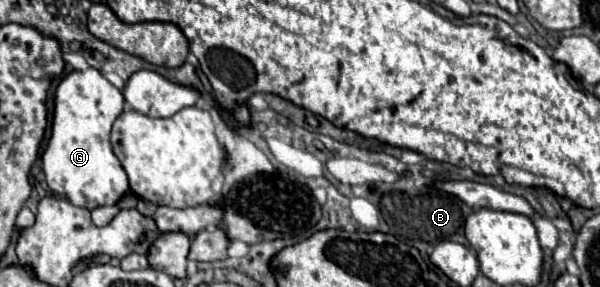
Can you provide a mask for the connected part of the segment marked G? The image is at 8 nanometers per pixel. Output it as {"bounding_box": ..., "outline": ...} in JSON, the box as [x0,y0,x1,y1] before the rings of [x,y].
{"bounding_box":[40,67,128,211],"outline":[[[92,67],[72,71],[58,83],[52,133],[40,157],[46,183],[56,195],[66,195],[72,205],[92,211],[102,205],[116,205],[118,199],[128,193],[128,177],[110,145],[112,123],[122,109],[122,93]]]}

